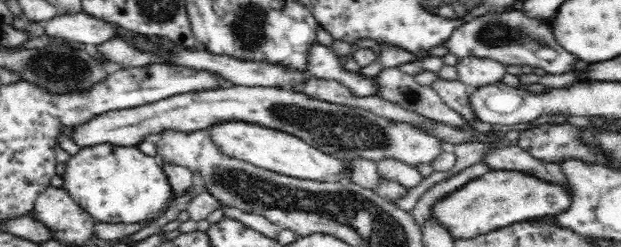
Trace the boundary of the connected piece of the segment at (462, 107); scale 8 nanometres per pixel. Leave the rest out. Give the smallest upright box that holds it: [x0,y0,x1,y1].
[430,77,478,124]

